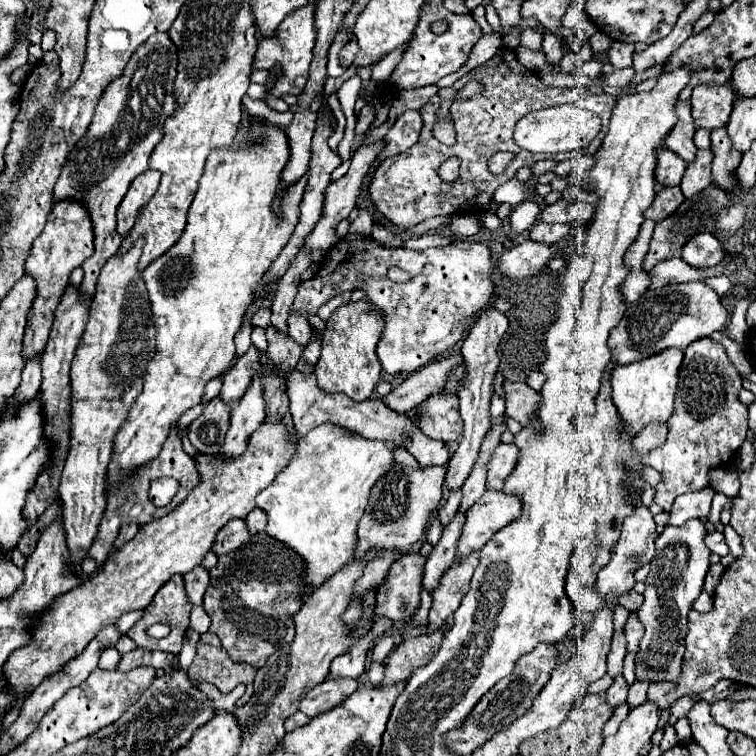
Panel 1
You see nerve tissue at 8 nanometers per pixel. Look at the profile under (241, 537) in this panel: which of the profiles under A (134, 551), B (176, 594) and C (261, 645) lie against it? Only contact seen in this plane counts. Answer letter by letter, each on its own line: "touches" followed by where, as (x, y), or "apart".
A: touches (223, 527)
B: apart
C: touches (236, 548)

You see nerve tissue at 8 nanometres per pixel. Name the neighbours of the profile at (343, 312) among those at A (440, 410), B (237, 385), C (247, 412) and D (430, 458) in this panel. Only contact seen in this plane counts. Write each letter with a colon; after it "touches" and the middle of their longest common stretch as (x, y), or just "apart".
A: apart
B: apart
C: apart
D: touches (339, 392)

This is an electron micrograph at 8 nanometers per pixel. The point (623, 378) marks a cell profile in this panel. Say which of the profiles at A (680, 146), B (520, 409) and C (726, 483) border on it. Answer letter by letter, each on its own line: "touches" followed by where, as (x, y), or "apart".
A: apart
B: apart
C: apart

